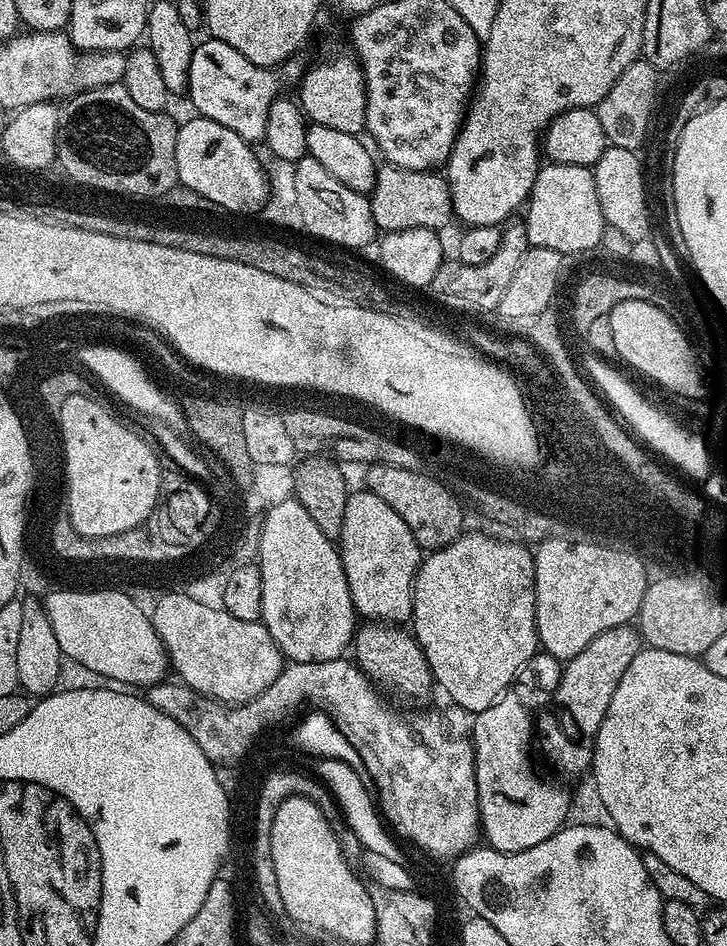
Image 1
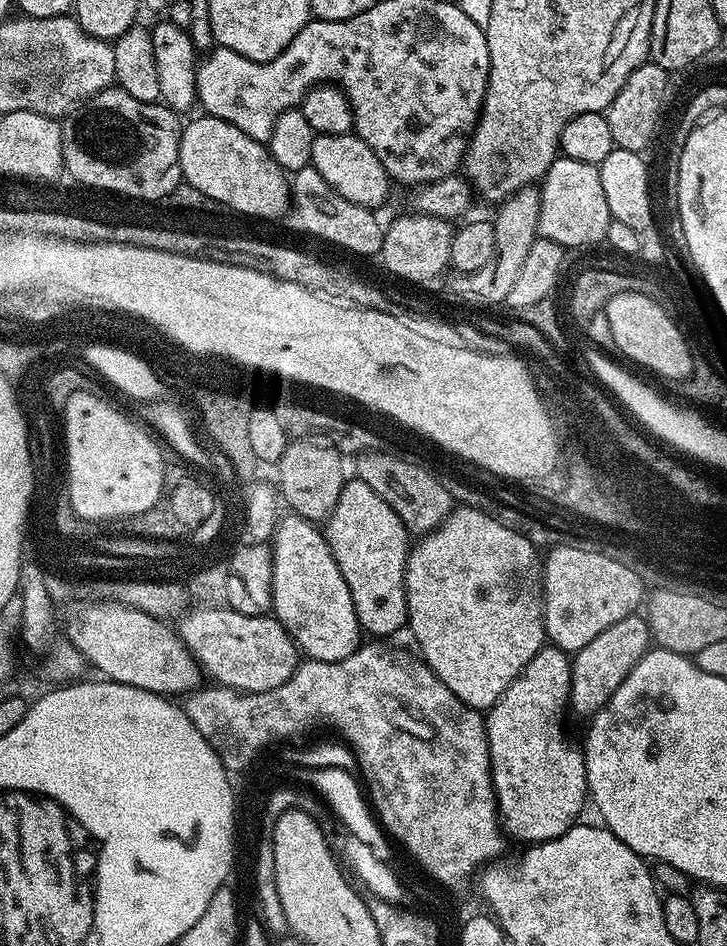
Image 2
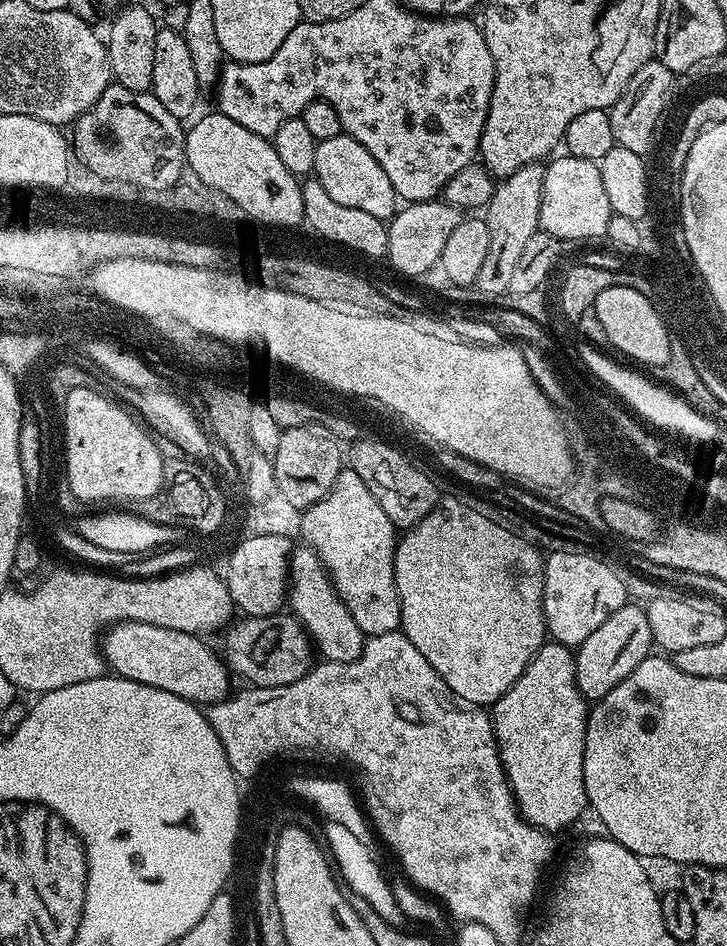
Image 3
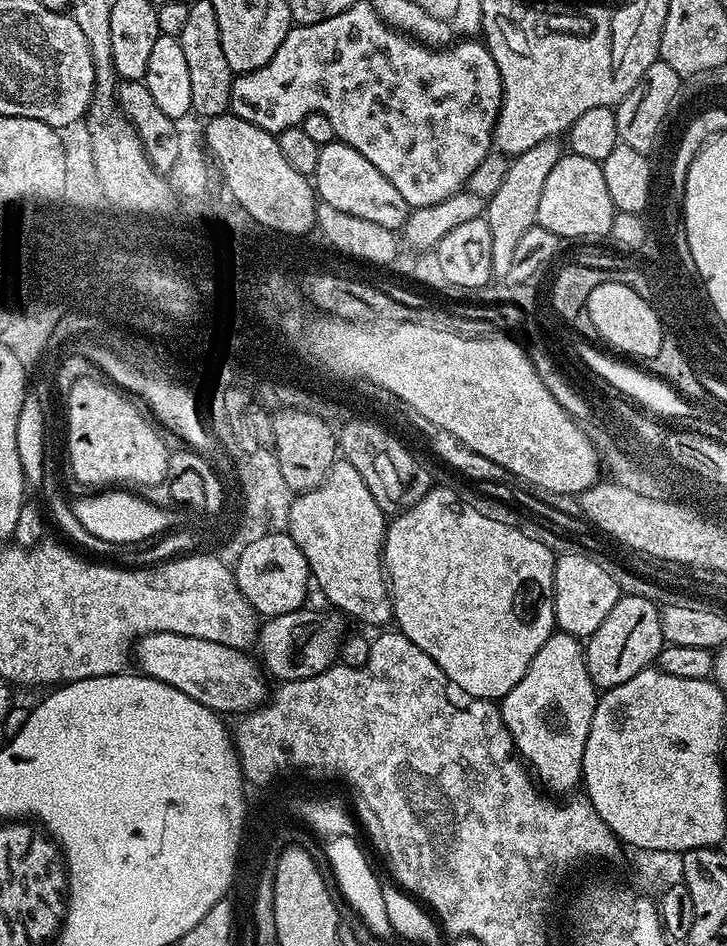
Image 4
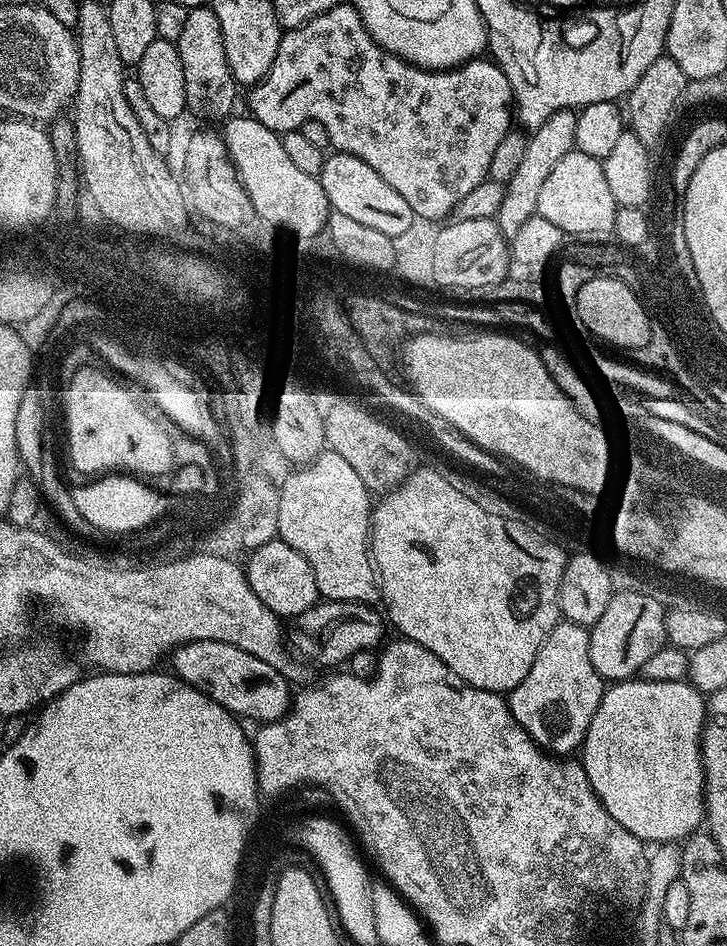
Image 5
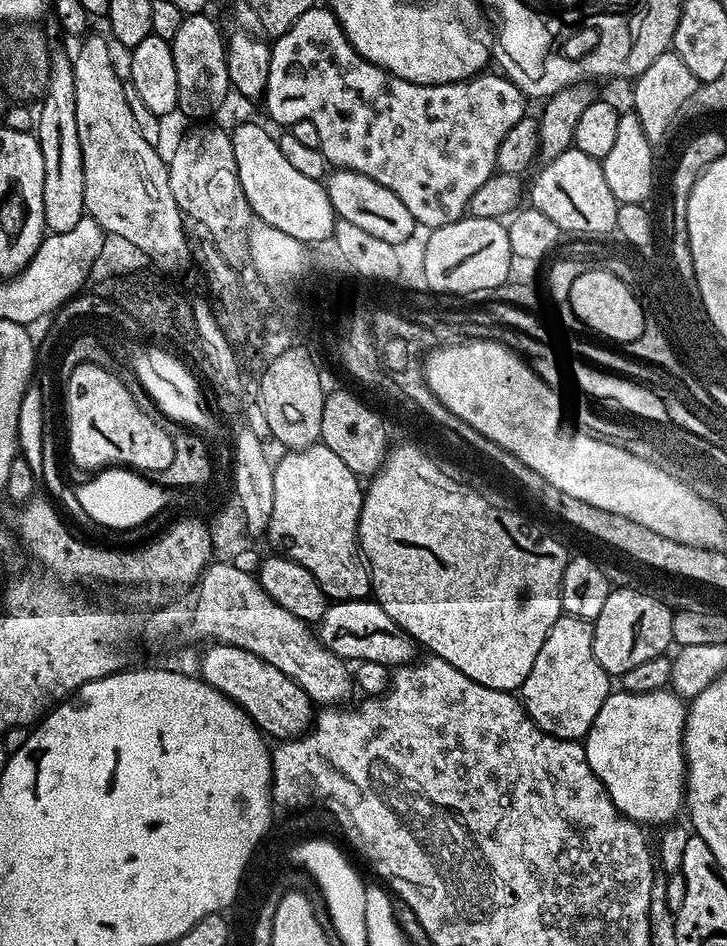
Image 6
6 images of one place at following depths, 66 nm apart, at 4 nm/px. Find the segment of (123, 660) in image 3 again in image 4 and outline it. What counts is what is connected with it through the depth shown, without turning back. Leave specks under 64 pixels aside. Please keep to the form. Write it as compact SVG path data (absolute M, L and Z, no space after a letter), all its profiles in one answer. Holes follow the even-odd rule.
M154 632L139 641L134 664L143 675L166 682L166 686L174 686L174 690L182 690L182 694L190 694L194 702L202 702L211 712L243 714L265 703L270 692L263 667L248 655L247 651L222 646L222 642L210 642L206 638Z

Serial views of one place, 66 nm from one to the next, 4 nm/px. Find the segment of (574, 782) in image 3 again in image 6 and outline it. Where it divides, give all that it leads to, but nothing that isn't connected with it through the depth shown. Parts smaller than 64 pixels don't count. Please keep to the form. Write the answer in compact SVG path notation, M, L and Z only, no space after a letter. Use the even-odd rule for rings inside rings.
M562 614L558 622L550 626L550 634L546 634L546 642L542 642L542 650L538 650L538 658L534 658L534 667L526 674L518 696L537 728L559 740L580 742L588 735L594 718L598 718L602 702L606 702L610 691L608 683L608 672L602 670L598 658L594 658L592 624L577 616Z

